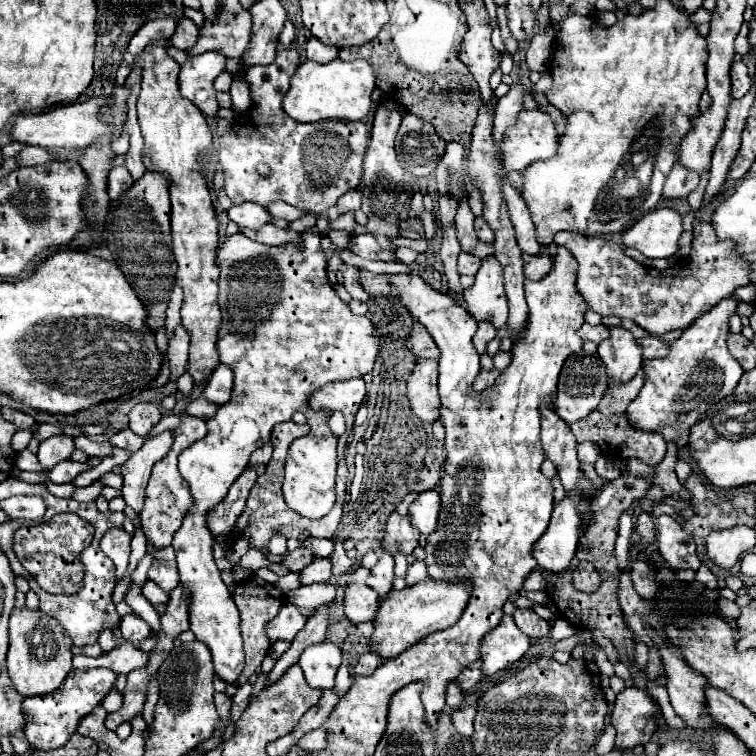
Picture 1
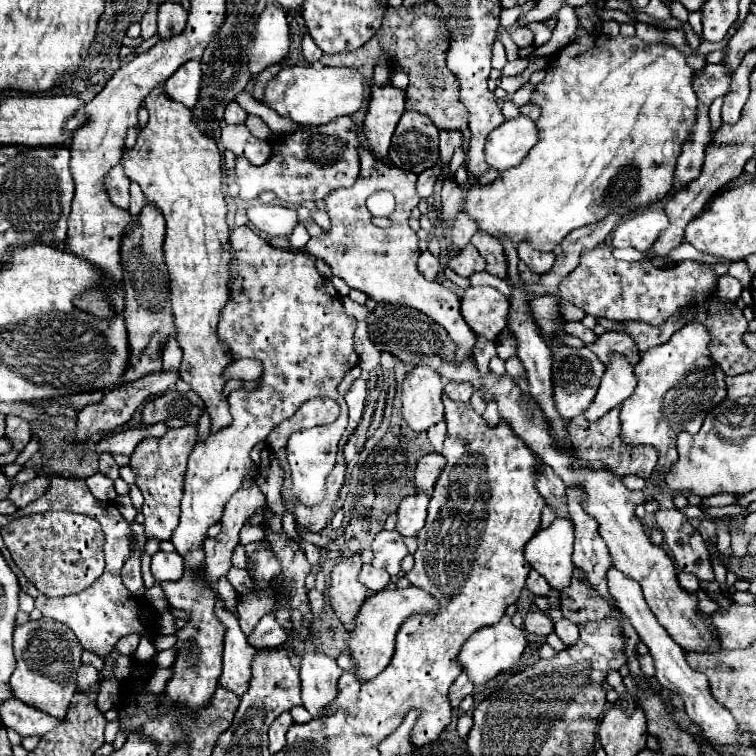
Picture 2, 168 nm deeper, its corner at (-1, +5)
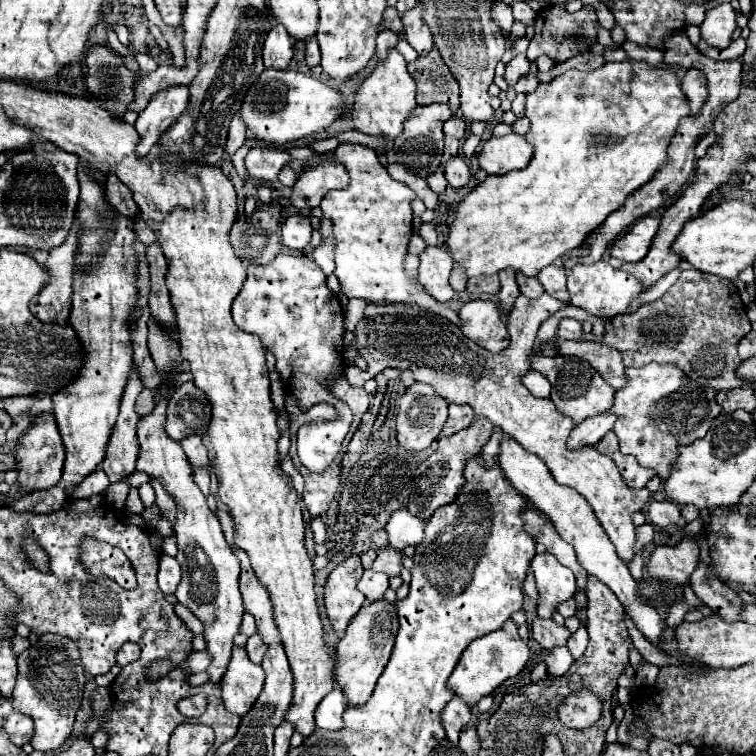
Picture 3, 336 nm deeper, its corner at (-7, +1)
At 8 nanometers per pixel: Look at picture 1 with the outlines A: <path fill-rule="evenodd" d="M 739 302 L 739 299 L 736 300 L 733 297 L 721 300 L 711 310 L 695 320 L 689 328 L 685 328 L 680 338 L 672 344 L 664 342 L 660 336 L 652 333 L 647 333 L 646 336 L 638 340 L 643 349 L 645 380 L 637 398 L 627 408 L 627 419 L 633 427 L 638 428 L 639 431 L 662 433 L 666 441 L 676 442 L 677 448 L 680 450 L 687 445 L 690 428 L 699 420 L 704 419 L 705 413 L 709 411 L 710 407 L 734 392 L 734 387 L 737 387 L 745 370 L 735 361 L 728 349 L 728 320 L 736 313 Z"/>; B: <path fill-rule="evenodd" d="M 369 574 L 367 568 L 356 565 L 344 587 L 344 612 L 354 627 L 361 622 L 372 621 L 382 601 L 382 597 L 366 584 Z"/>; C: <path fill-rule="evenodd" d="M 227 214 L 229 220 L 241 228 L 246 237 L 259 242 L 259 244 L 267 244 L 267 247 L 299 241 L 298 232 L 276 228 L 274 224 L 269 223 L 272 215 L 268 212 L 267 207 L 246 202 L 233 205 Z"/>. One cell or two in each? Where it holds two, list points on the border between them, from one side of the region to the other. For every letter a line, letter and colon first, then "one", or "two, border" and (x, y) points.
A: two, border (671, 344), (664, 356), (643, 360)
B: one
C: two, border (268, 223), (264, 223), (256, 228), (245, 227), (241, 229)

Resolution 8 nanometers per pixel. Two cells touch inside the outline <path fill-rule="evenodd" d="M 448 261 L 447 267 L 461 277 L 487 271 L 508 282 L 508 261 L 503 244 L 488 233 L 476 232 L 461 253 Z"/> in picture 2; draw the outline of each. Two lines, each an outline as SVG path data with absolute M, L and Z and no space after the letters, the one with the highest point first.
M482 232L473 234L471 244L485 258L487 273L508 282L508 261L503 244L497 238Z
M469 243L461 253L448 261L447 267L461 277L471 277L474 273L486 271L486 260L476 247Z

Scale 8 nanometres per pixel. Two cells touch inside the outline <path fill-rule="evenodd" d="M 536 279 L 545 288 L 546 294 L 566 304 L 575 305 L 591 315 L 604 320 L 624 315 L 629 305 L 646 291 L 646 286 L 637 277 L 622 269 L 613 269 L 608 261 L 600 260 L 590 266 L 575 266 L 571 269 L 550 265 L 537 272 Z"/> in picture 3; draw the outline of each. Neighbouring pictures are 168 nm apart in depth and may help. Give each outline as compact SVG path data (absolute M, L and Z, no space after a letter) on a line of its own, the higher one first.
M605 260L597 261L590 266L575 266L566 269L566 287L570 296L570 305L580 307L604 320L624 315L633 300L647 289L641 280L637 280L637 277L622 269L613 269Z
M550 265L537 272L536 279L545 288L546 294L570 304L570 296L566 287L566 269Z

